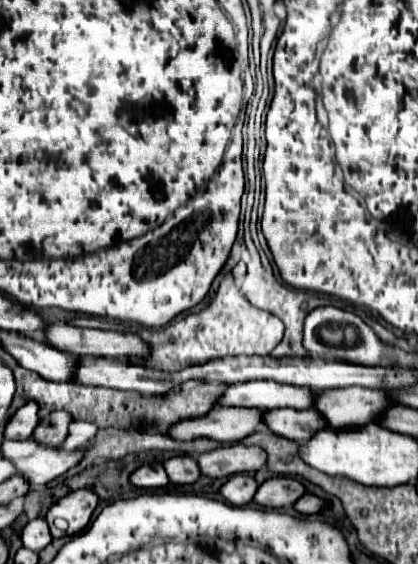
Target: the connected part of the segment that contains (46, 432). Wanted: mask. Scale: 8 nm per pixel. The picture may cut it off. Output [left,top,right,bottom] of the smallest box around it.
[34,410,72,446]

